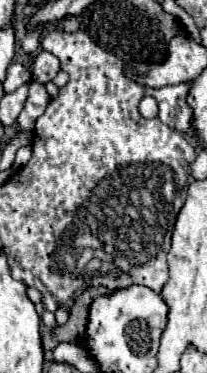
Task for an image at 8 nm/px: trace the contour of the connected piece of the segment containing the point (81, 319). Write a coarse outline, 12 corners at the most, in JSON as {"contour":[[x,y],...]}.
{"contour":[[87,288],[69,310],[69,320],[42,336],[44,350],[81,340],[93,298],[107,288]]}

